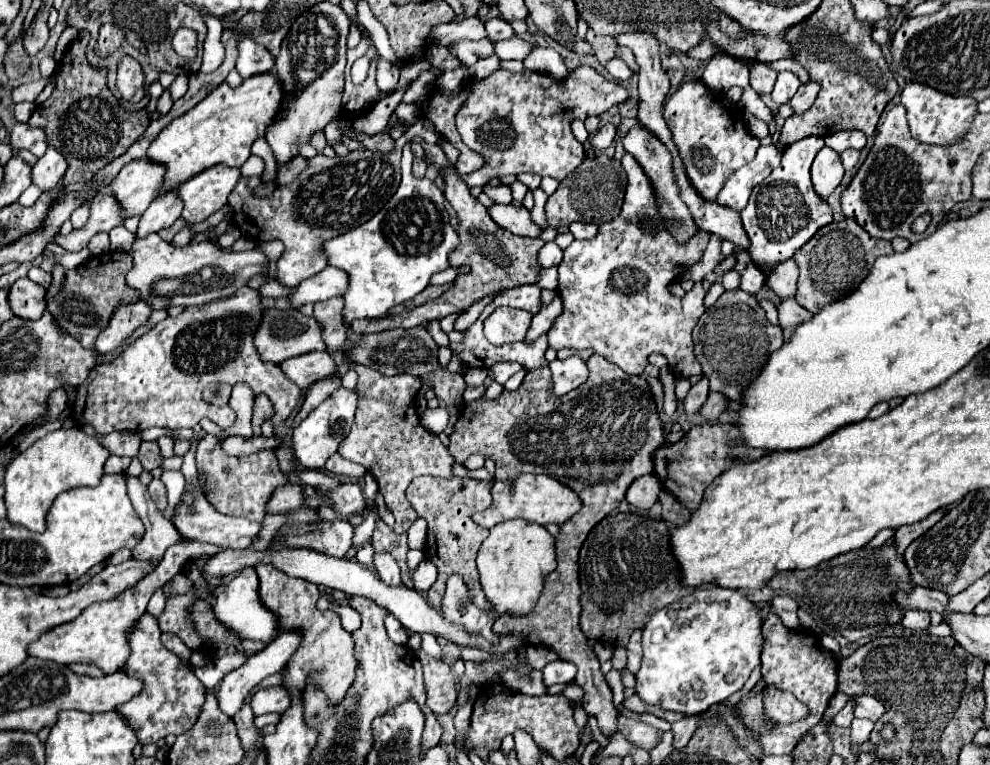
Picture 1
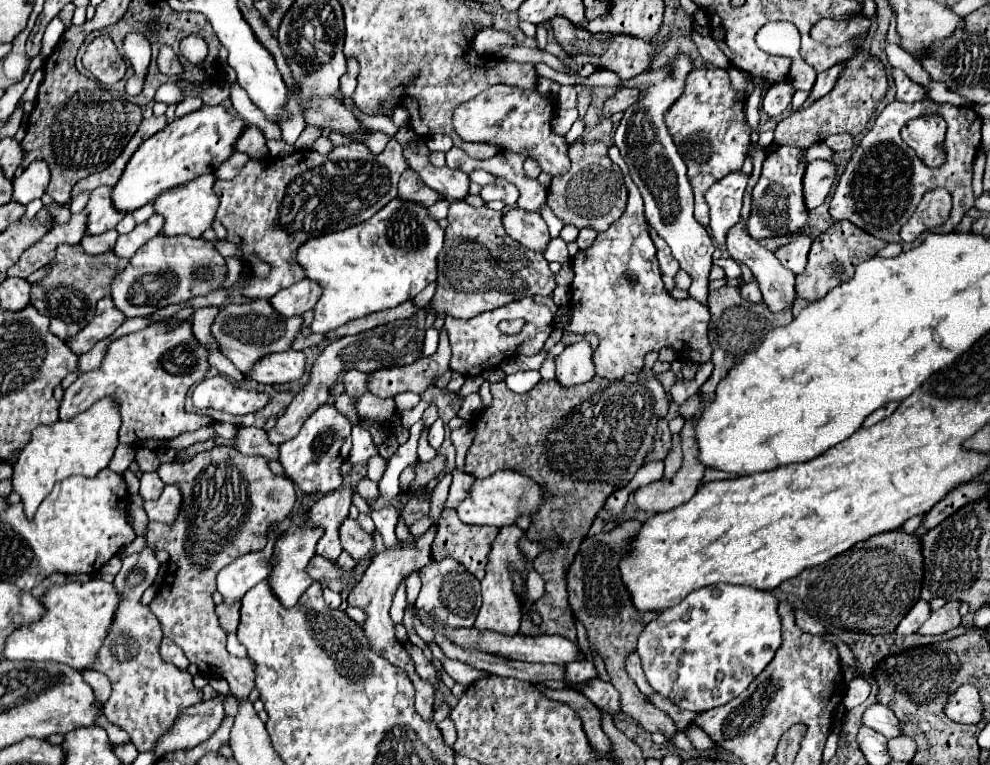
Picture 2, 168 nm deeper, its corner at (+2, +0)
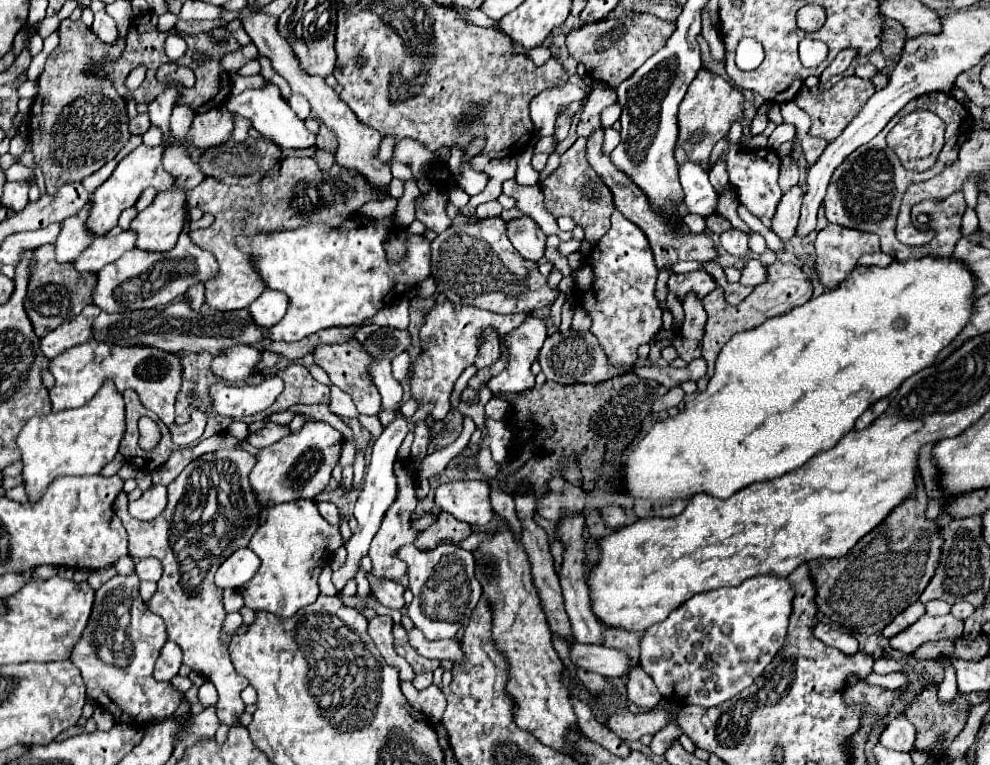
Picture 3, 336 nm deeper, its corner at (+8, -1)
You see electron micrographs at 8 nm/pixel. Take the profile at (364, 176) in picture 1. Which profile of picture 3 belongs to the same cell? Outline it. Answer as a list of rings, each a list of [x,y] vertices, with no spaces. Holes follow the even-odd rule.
[[[284,158],[280,160],[274,168],[270,168],[260,182],[252,184],[252,186],[228,186],[224,182],[220,182],[218,178],[204,178],[196,188],[192,188],[188,192],[188,206],[192,208],[200,208],[204,214],[212,214],[214,216],[214,224],[210,228],[204,230],[194,230],[190,232],[190,238],[210,250],[216,260],[218,260],[218,276],[214,280],[210,280],[210,284],[206,284],[206,302],[214,308],[214,310],[240,310],[240,308],[248,308],[268,286],[262,280],[262,276],[256,272],[254,268],[254,260],[248,252],[242,252],[236,246],[236,238],[238,236],[256,236],[256,234],[272,234],[272,232],[282,232],[282,230],[296,230],[300,226],[306,224],[328,224],[332,228],[338,228],[342,222],[346,222],[350,218],[350,214],[358,214],[362,204],[370,202],[370,200],[386,200],[390,196],[388,188],[376,188],[372,186],[366,176],[362,176],[360,172],[352,170],[352,168],[344,168],[338,162],[332,164],[332,168],[328,170],[320,170],[318,162],[314,158]]]

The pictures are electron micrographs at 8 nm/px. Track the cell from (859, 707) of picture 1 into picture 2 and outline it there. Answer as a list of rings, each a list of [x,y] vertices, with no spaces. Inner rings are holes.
[[[876,703],[876,705],[866,709],[866,713],[864,713],[864,725],[872,727],[874,731],[882,733],[888,739],[904,735],[900,731],[900,721],[896,719],[896,715],[890,711],[890,707],[884,707],[880,703]]]

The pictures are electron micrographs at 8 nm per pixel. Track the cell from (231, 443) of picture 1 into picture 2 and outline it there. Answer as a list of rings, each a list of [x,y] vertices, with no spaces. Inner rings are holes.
[[[420,309],[416,315],[408,317],[408,319],[400,319],[388,325],[380,325],[374,327],[370,331],[358,333],[358,335],[350,335],[350,337],[340,337],[336,341],[332,341],[322,355],[316,359],[314,367],[312,367],[312,375],[310,375],[310,383],[294,397],[294,401],[288,405],[284,417],[278,419],[276,427],[272,431],[268,431],[268,439],[274,445],[280,445],[292,437],[298,435],[302,423],[320,407],[324,405],[324,401],[330,395],[330,385],[336,383],[338,373],[340,371],[348,371],[348,369],[358,369],[358,371],[376,371],[382,367],[398,367],[398,365],[410,365],[416,355],[422,349],[422,339],[424,339],[424,317],[426,311]]]

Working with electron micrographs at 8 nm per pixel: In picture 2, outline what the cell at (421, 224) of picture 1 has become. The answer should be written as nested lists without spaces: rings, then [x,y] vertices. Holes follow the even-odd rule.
[[[392,199],[386,207],[360,225],[308,239],[308,243],[300,245],[300,251],[296,251],[296,263],[300,263],[304,269],[306,279],[316,281],[322,287],[322,295],[314,307],[310,333],[328,333],[352,319],[396,307],[418,295],[436,279],[436,257],[442,251],[442,243],[444,229],[428,217],[428,211],[422,205],[404,203],[400,199]]]

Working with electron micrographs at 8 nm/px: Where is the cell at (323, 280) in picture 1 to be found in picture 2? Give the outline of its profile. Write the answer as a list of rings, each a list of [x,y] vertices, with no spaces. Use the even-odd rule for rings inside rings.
[[[302,279],[298,283],[294,283],[292,287],[278,291],[270,299],[270,305],[274,307],[274,311],[278,315],[284,315],[284,317],[304,315],[306,311],[310,311],[316,305],[316,301],[320,299],[320,291],[322,289],[316,287],[316,283]]]

